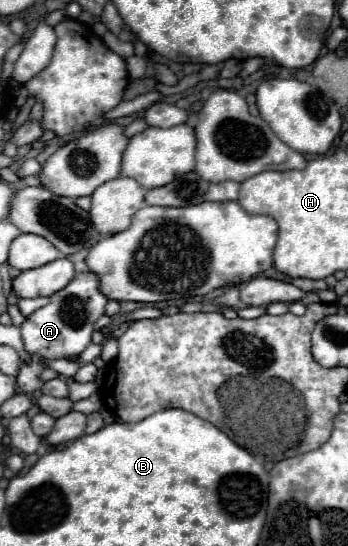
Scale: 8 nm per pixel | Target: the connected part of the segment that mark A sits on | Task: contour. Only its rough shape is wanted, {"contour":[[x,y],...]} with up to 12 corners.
{"contour":[[77,274],[25,318],[25,350],[71,358],[91,344],[107,296]]}

